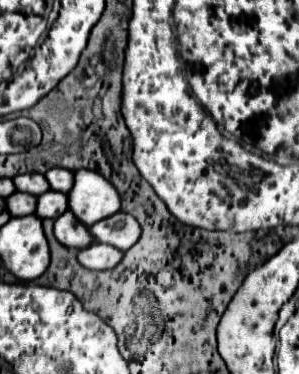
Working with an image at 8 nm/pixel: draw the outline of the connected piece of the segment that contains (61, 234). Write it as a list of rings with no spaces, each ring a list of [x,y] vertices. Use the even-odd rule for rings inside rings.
[[[65,212],[63,216],[59,216],[55,220],[55,238],[67,246],[67,248],[75,248],[75,250],[81,250],[81,248],[87,248],[89,244],[93,244],[93,236],[89,236],[89,228],[83,226],[75,216],[73,212]]]

